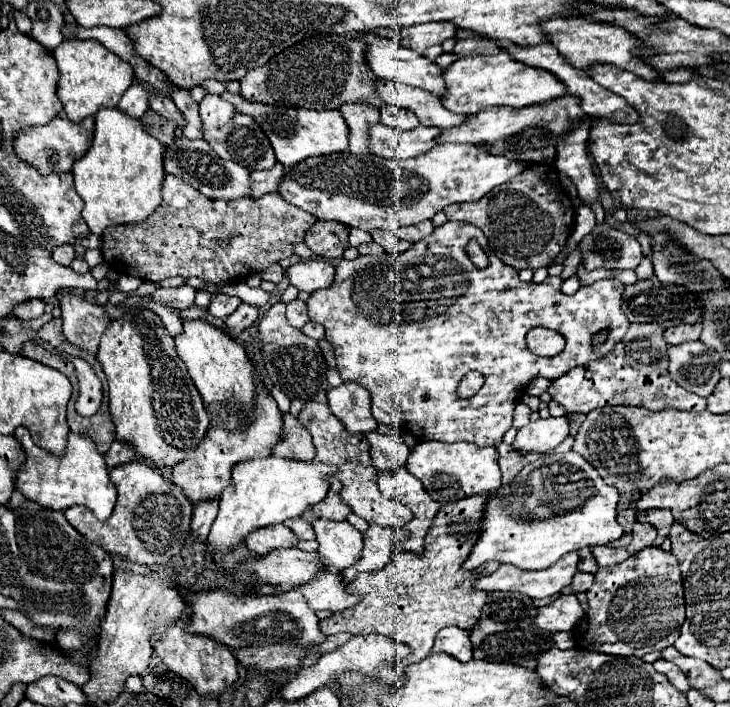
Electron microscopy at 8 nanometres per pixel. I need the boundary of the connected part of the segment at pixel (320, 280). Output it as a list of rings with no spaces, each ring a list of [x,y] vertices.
[[[312,258],[312,260],[300,260],[296,264],[292,264],[288,270],[288,282],[302,290],[302,292],[316,292],[322,288],[328,288],[334,282],[334,266],[330,266],[328,262],[320,260],[320,258]]]

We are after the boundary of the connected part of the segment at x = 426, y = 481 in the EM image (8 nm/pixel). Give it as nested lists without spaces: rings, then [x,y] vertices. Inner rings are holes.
[[[420,442],[412,448],[408,458],[408,472],[414,474],[426,492],[440,504],[462,500],[474,494],[486,494],[502,486],[496,448],[476,448],[476,444],[456,442]]]

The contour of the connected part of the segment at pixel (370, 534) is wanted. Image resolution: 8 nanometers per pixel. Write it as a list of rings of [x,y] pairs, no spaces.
[[[370,526],[364,532],[364,548],[356,564],[348,566],[346,570],[340,572],[344,584],[352,582],[360,572],[370,572],[370,570],[380,570],[384,568],[392,554],[398,550],[396,544],[398,540],[404,540],[404,532],[394,530],[394,528],[380,528],[380,526]]]

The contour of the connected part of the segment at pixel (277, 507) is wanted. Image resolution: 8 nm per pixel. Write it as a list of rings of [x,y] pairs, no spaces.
[[[274,456],[236,464],[232,470],[232,486],[228,486],[218,498],[220,510],[208,534],[208,546],[214,552],[234,550],[246,540],[250,532],[302,516],[306,508],[324,500],[328,492],[328,474],[332,472],[334,468],[326,464],[298,462]]]

